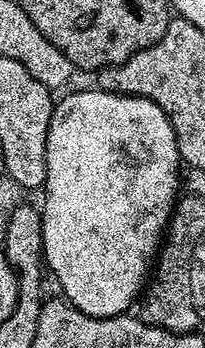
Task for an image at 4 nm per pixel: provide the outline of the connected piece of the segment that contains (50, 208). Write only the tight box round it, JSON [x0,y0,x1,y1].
[42,87,182,317]

